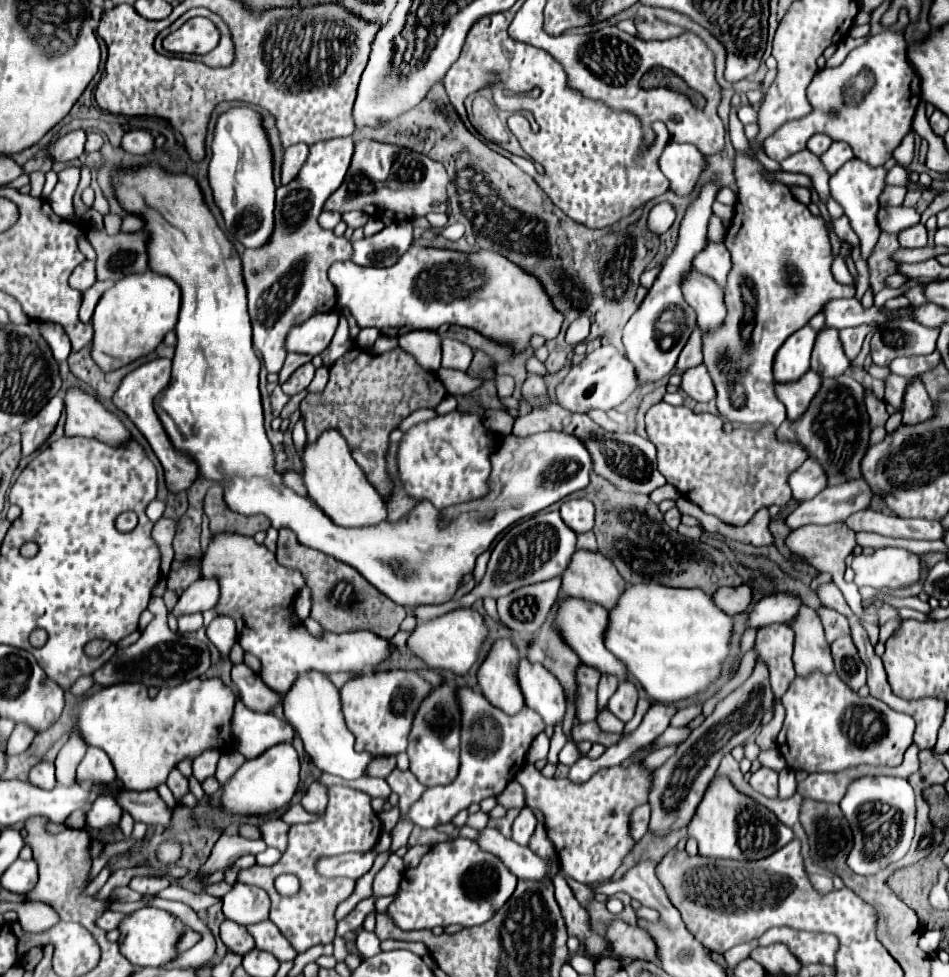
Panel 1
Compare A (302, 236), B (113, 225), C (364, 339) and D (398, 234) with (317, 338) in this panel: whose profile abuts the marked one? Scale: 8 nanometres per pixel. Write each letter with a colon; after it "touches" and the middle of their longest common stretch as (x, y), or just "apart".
A: touches (299, 322)
B: apart
C: apart
D: apart

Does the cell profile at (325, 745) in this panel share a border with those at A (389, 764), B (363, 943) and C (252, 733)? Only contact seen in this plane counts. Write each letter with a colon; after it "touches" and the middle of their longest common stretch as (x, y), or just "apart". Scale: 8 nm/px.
A: touches (369, 766)
B: apart
C: touches (289, 723)

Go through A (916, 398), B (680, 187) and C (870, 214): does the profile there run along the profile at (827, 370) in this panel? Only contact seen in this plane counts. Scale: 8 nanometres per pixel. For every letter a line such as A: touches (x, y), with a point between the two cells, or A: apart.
A: apart
B: apart
C: apart

